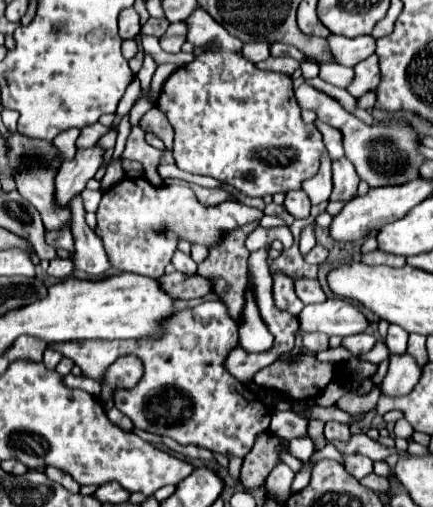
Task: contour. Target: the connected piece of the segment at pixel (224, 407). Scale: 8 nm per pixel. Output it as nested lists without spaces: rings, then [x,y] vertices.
[[[209,301],[201,303],[183,311],[177,311],[171,319],[167,319],[167,327],[163,327],[163,339],[121,339],[121,341],[79,341],[79,343],[55,343],[53,349],[63,353],[65,357],[73,359],[75,365],[81,367],[85,377],[91,377],[99,383],[103,383],[103,371],[111,367],[111,363],[123,355],[139,355],[143,363],[143,377],[139,383],[131,389],[119,387],[115,391],[115,407],[127,415],[137,429],[165,435],[175,439],[181,445],[197,445],[205,447],[213,453],[219,453],[223,457],[245,457],[249,449],[253,447],[255,437],[261,431],[269,429],[271,421],[271,409],[263,405],[261,397],[247,389],[241,381],[237,381],[233,375],[229,375],[223,367],[223,361],[227,357],[227,351],[231,351],[237,345],[239,333],[237,323],[229,317],[227,307],[221,301]]]

